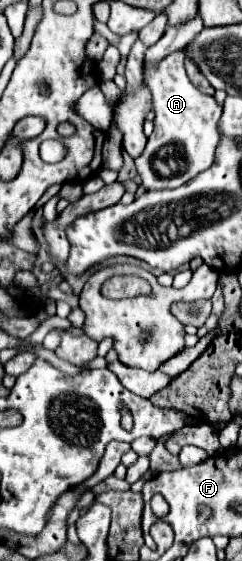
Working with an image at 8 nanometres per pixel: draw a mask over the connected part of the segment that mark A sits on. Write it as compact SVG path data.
M175 52L163 58L157 66L145 70L147 86L153 94L155 130L147 140L147 146L139 158L135 158L141 184L147 190L177 188L189 182L199 172L207 170L215 162L215 150L219 146L219 118L221 104L213 96L203 94L185 72L185 54Z

